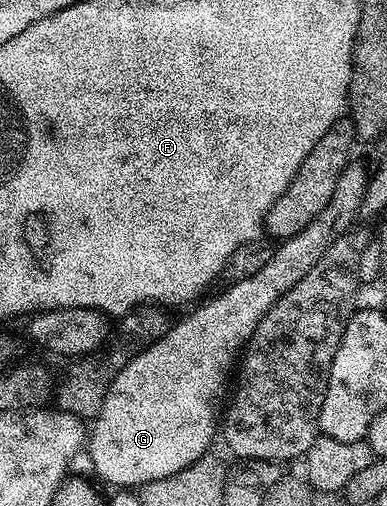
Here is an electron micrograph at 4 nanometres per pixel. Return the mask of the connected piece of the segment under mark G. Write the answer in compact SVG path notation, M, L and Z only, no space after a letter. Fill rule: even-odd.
M359 160L349 162L342 176L338 176L326 208L302 232L283 239L273 249L270 260L266 260L266 268L258 268L249 278L233 281L229 290L214 295L209 302L201 301L193 314L186 315L177 326L169 325L162 340L152 342L112 377L106 400L102 400L102 408L86 438L95 477L105 478L116 486L112 488L139 488L147 482L174 476L174 472L209 453L208 445L218 434L216 401L220 389L227 384L228 373L233 373L254 328L258 328L272 305L322 260L326 248L357 224L369 185L369 168Z

